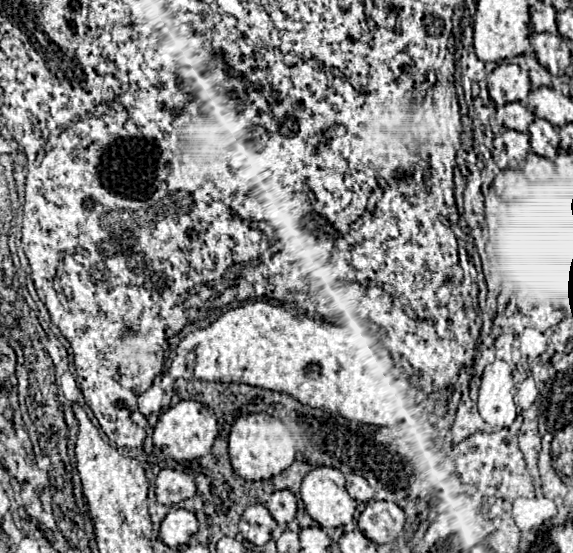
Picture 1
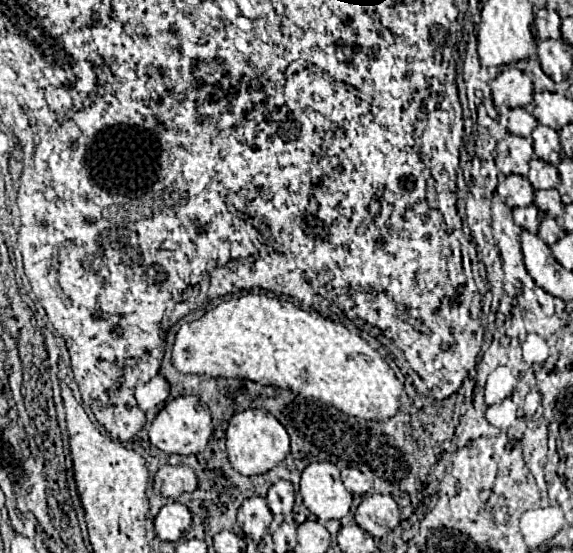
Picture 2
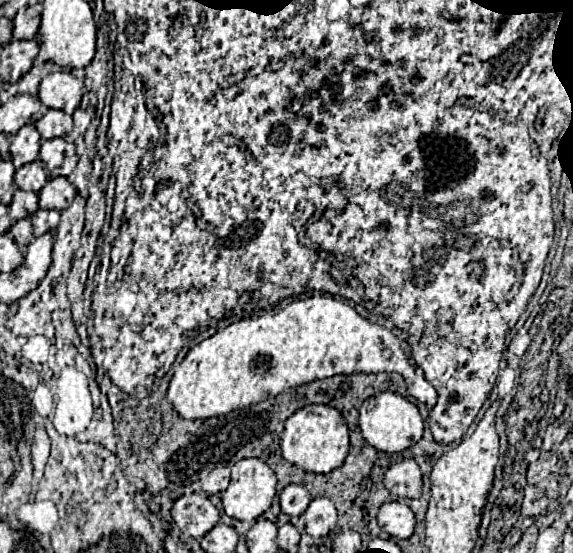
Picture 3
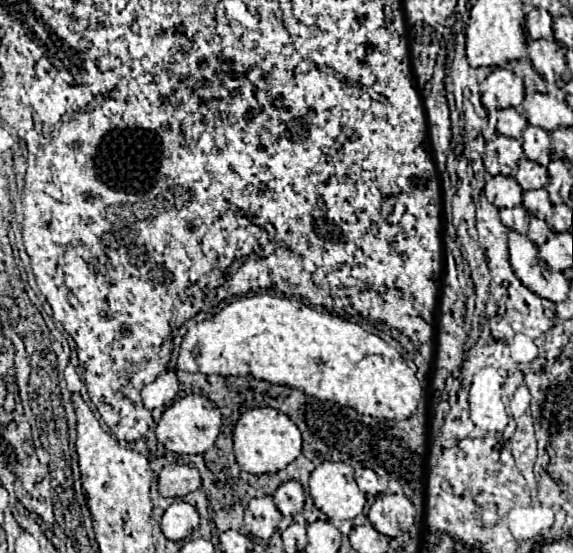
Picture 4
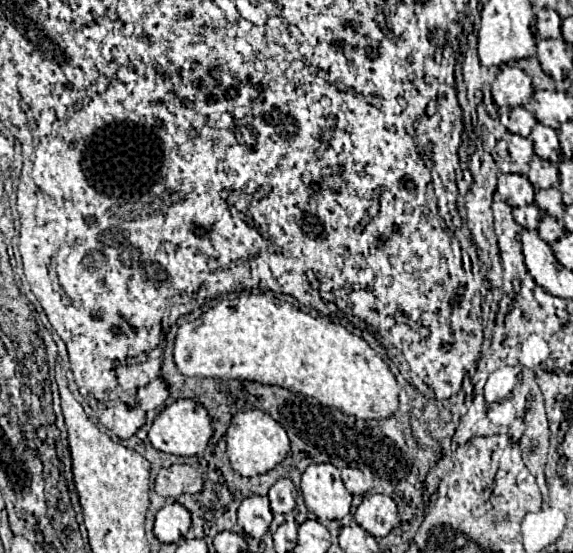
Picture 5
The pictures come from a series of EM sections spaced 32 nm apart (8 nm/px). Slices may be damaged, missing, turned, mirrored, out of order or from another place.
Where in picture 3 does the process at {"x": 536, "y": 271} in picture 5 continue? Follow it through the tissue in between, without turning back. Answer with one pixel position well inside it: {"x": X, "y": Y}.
{"x": 9, "y": 289}

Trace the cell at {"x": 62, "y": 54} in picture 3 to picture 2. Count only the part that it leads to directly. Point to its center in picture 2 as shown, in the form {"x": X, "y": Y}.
{"x": 505, "y": 36}

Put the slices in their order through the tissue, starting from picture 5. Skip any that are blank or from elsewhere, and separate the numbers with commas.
5, 2, 4, 1, 3

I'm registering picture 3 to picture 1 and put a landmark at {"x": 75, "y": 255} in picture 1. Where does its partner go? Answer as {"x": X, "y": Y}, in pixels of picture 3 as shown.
{"x": 501, "y": 248}

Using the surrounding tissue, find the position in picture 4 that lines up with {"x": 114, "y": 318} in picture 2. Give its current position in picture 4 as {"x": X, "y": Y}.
{"x": 121, "y": 318}

